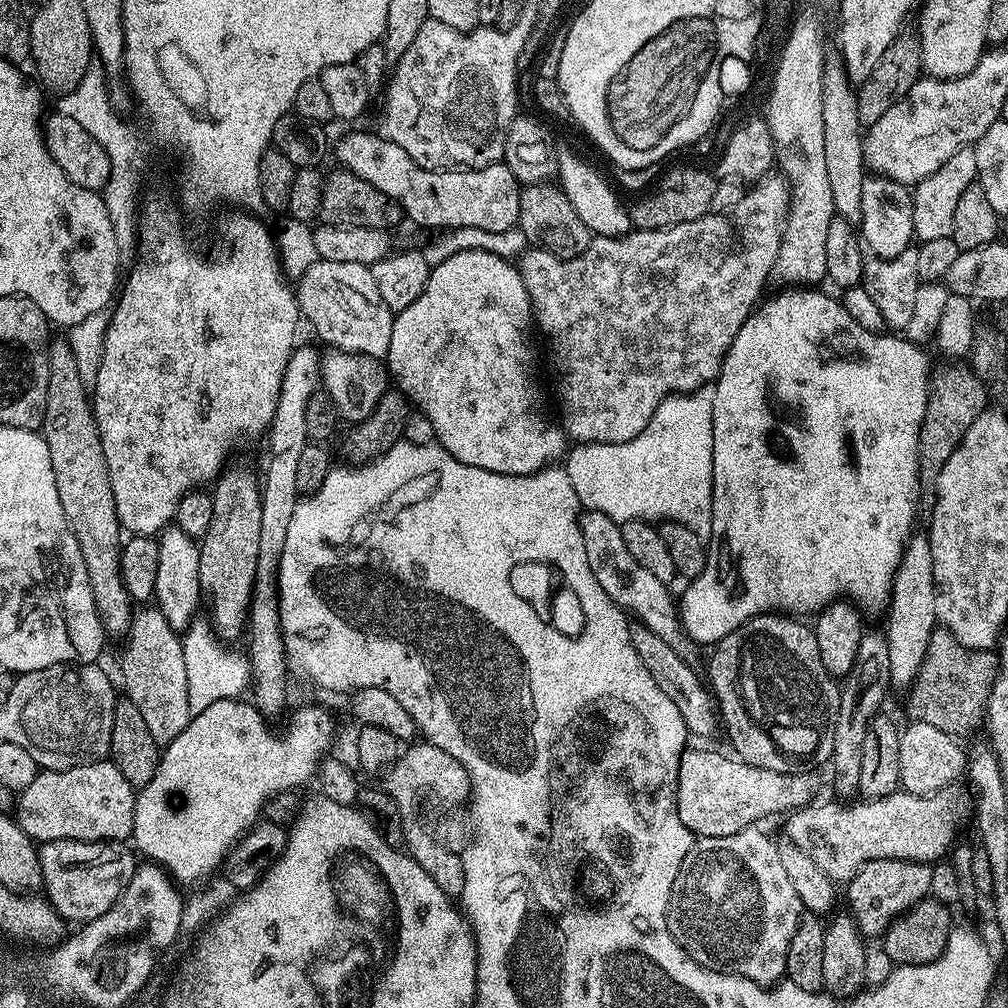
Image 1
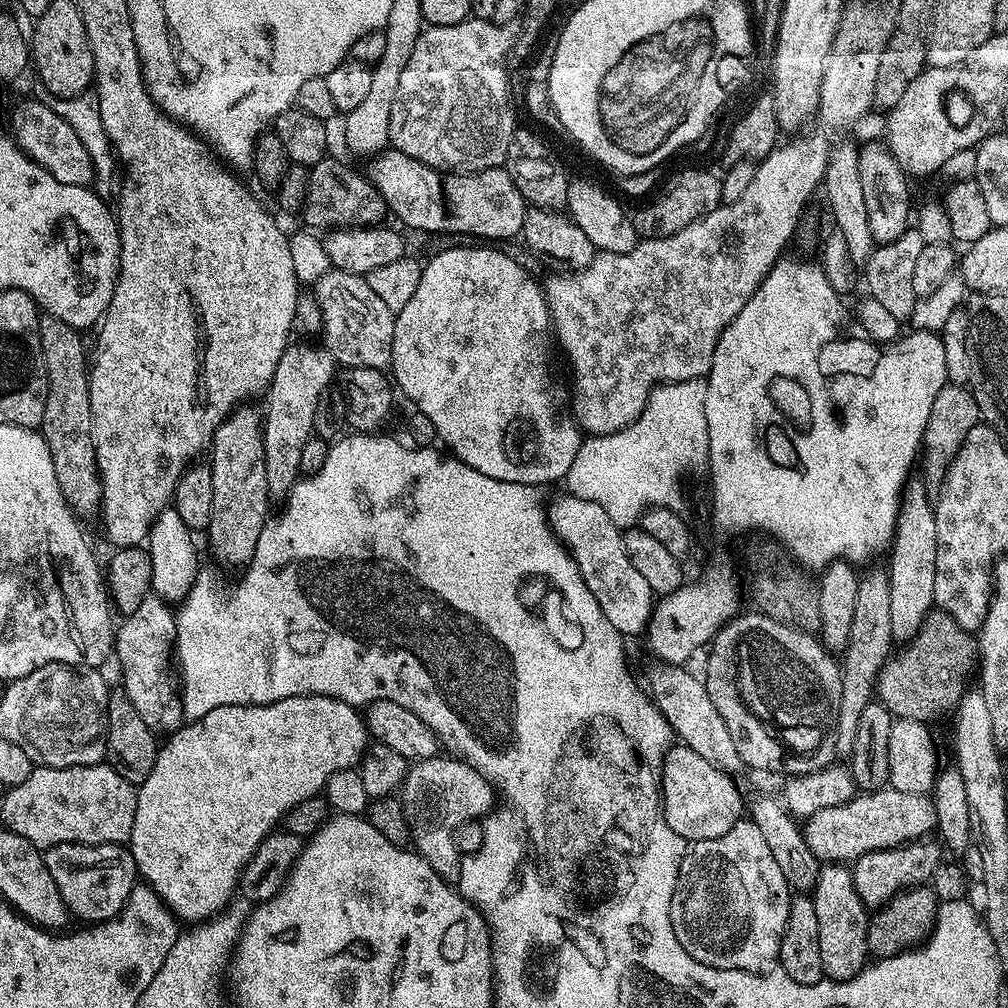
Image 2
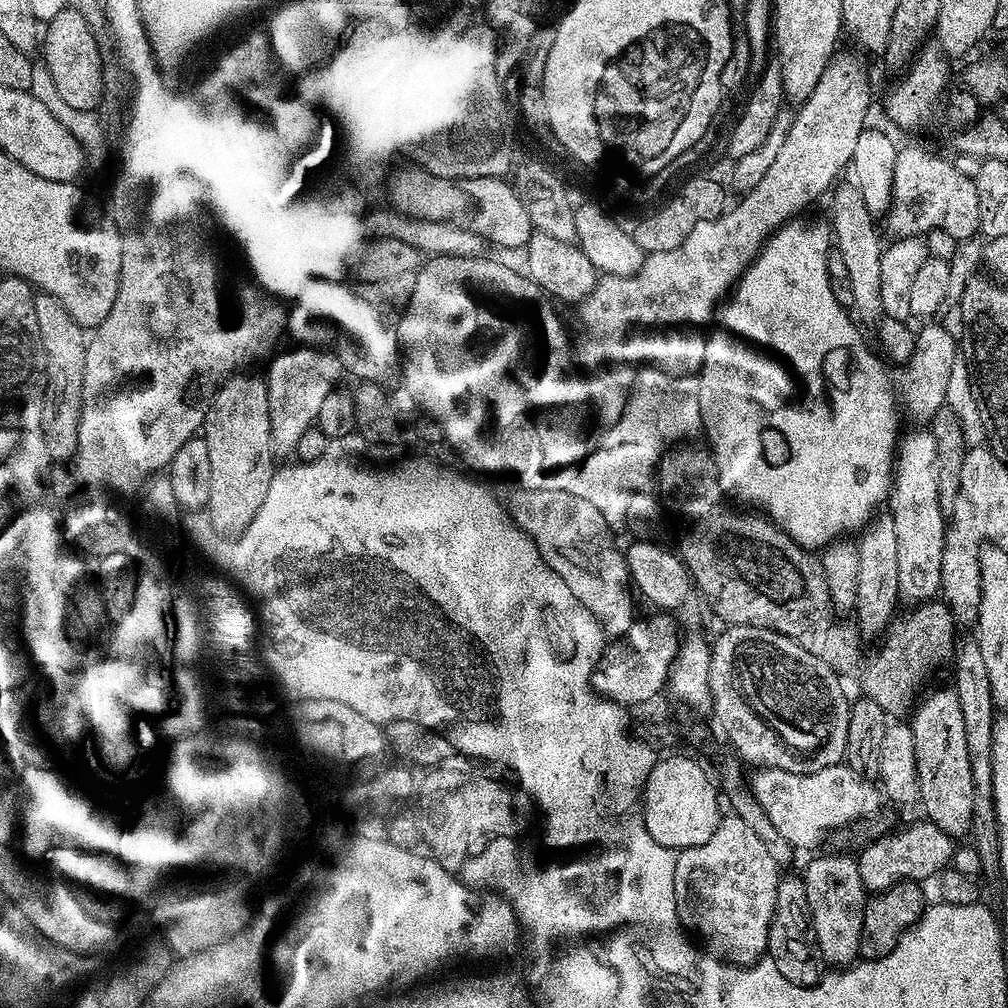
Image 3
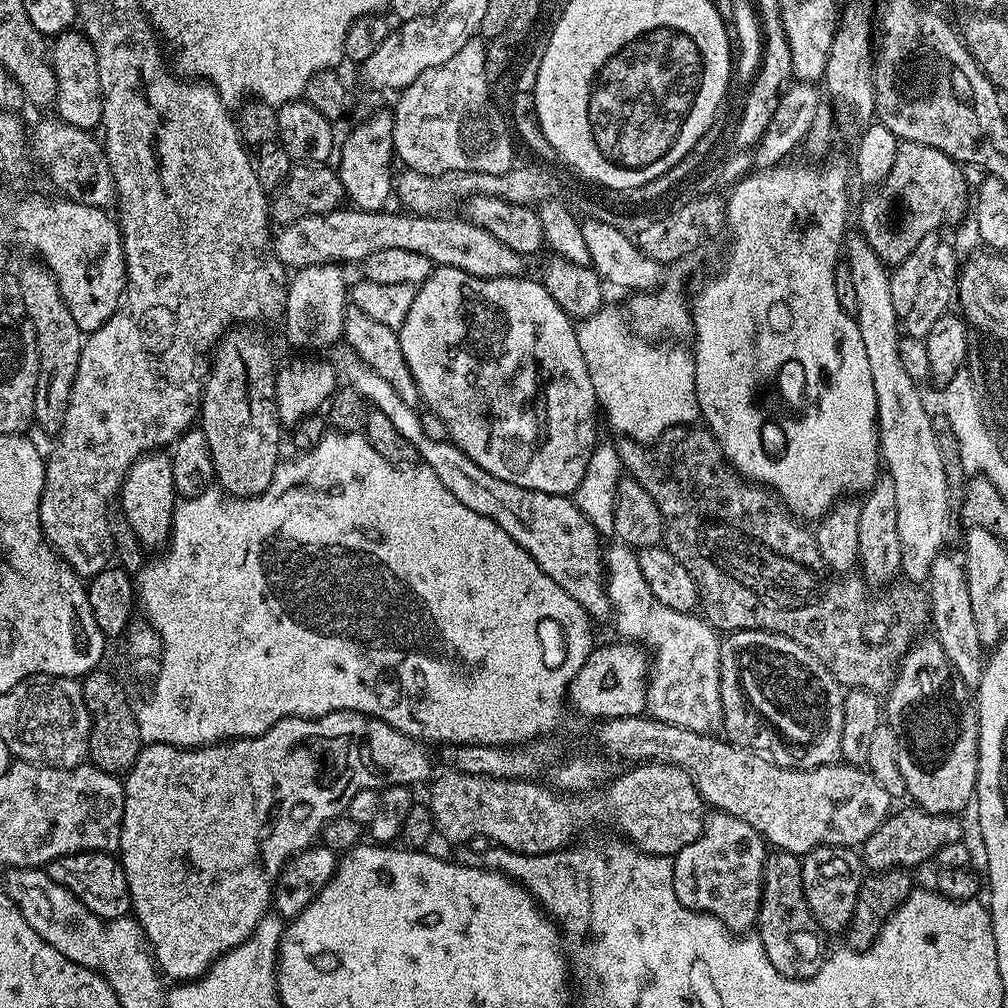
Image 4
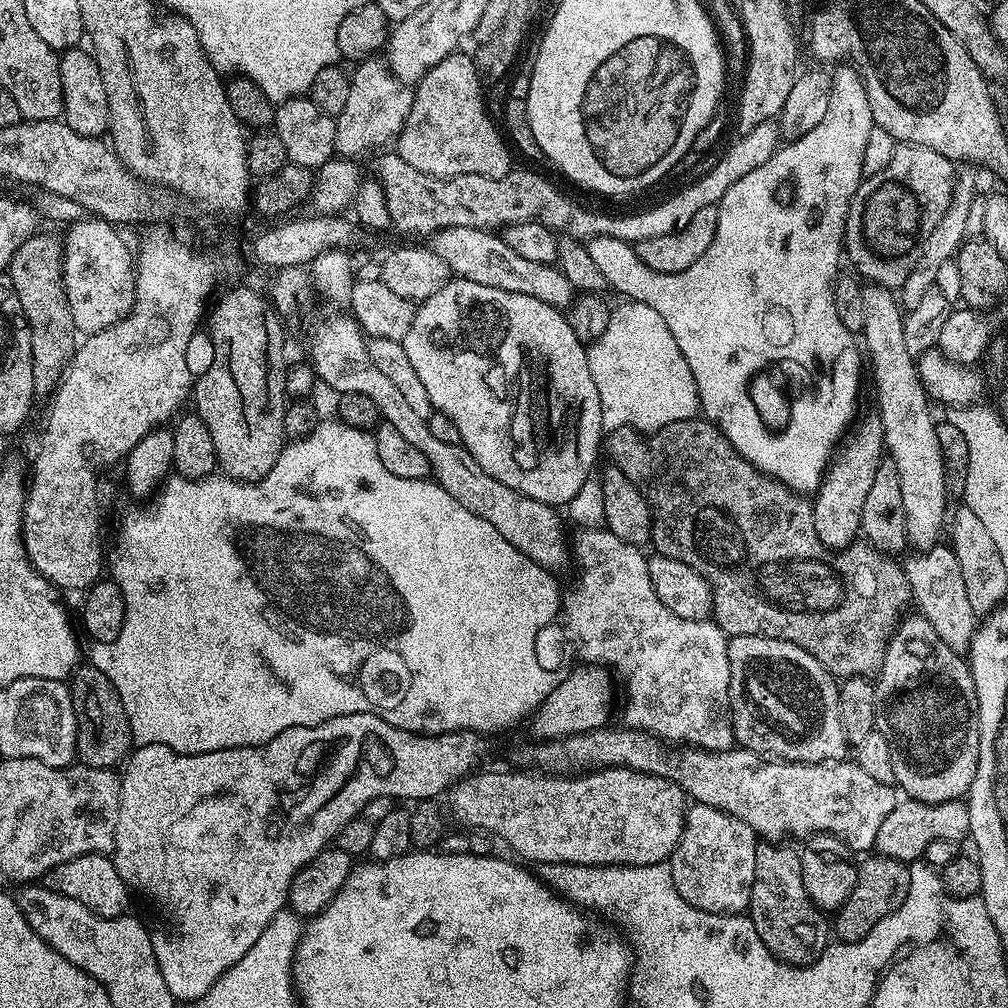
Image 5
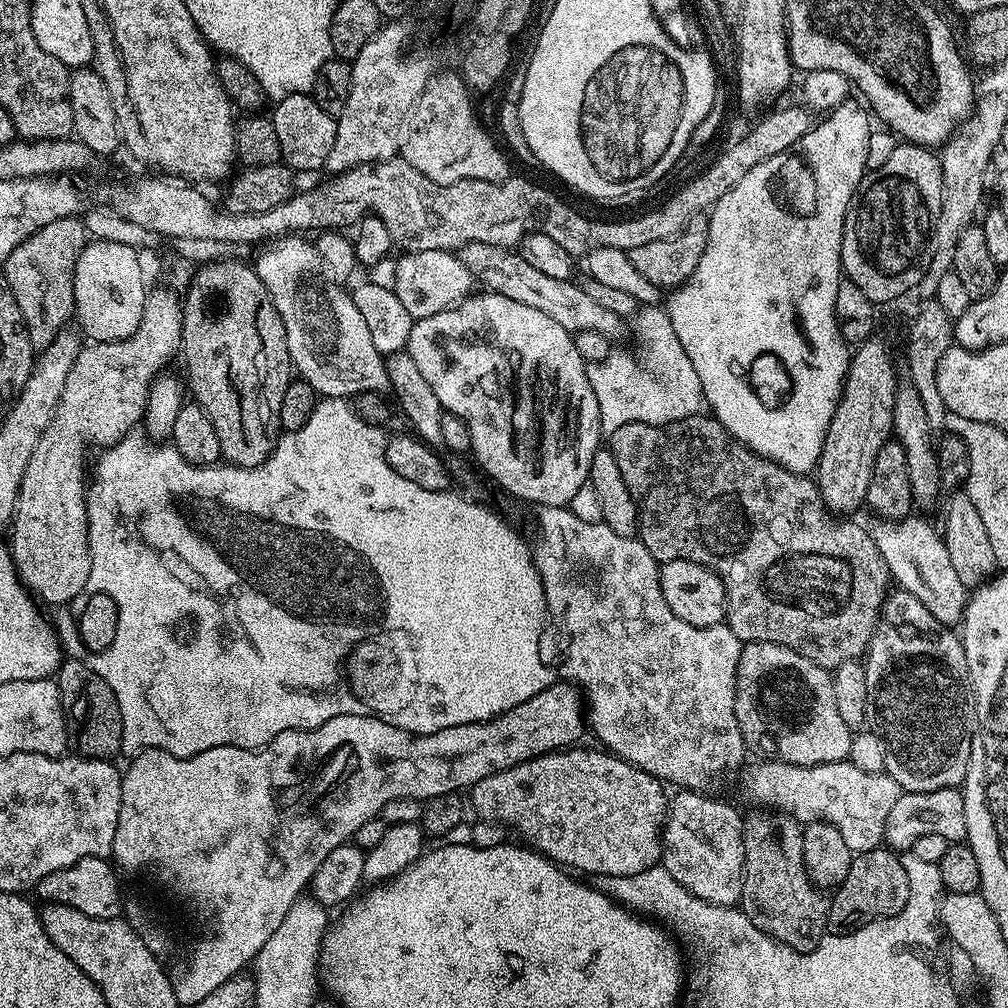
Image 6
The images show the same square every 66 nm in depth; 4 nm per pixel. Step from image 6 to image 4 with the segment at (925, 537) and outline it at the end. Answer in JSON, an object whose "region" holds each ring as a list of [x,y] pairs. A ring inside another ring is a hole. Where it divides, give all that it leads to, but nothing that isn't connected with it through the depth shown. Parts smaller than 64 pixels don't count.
{"region":[[[941,554],[934,558],[934,566],[930,566],[930,574],[926,581],[926,595],[932,609],[931,627],[936,627],[934,639],[946,650],[946,658],[954,666],[969,689],[980,687],[980,679],[984,673],[986,645],[980,641],[978,625],[974,623],[970,590],[966,586],[966,574],[961,557]]]}

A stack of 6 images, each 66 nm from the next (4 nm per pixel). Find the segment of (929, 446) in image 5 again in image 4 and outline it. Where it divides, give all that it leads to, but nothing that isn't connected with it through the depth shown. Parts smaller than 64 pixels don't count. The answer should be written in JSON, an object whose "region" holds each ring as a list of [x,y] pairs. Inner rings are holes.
{"region":[[[849,235],[846,240],[846,263],[854,277],[854,291],[858,294],[858,310],[854,313],[856,325],[862,334],[862,346],[866,346],[866,359],[870,361],[870,378],[874,378],[876,422],[880,429],[882,464],[886,474],[894,482],[894,490],[898,493],[898,538],[902,541],[900,570],[905,581],[920,586],[927,581],[930,566],[934,566],[934,558],[945,551],[944,539],[948,536],[948,515],[952,512],[953,497],[948,491],[946,470],[942,466],[936,426],[933,417],[928,417],[928,408],[920,397],[921,385],[914,378],[910,378],[910,374],[906,374],[906,366],[902,366],[902,324],[894,310],[894,302],[890,302],[889,269],[864,241],[863,235],[855,235]]]}

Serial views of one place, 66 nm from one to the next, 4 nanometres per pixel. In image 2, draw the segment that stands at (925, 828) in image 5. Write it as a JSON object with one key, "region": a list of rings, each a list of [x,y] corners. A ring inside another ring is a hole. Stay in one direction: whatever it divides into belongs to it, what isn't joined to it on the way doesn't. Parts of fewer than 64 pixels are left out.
{"region":[[[913,840],[911,844],[903,844],[902,846],[898,846],[897,848],[887,848],[886,850],[874,850],[870,854],[862,854],[855,860],[855,862],[851,865],[852,869],[852,877],[854,878],[854,890],[858,890],[858,898],[862,898],[862,902],[864,903],[865,908],[869,910],[875,910],[880,908],[884,904],[888,904],[891,902],[893,898],[900,892],[903,892],[905,888],[915,888],[917,886],[924,886],[929,883],[932,879],[932,875],[934,874],[934,870],[939,864],[942,863],[942,856],[940,856],[940,852],[942,854],[942,848],[939,843],[928,844],[932,842],[925,842],[924,840]]]}

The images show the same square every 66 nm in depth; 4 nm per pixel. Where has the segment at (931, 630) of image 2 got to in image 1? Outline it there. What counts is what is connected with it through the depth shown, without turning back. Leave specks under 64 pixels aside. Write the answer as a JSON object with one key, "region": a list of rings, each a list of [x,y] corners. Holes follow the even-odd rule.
{"region":[[[937,627],[930,638],[930,644],[926,646],[925,657],[914,682],[907,689],[908,701],[904,708],[908,711],[908,720],[912,722],[926,722],[929,726],[935,726],[946,734],[957,738],[965,738],[976,727],[983,725],[988,711],[988,699],[990,690],[996,681],[996,672],[1000,668],[1000,658],[995,651],[986,648],[964,648],[951,636],[945,628]]]}

